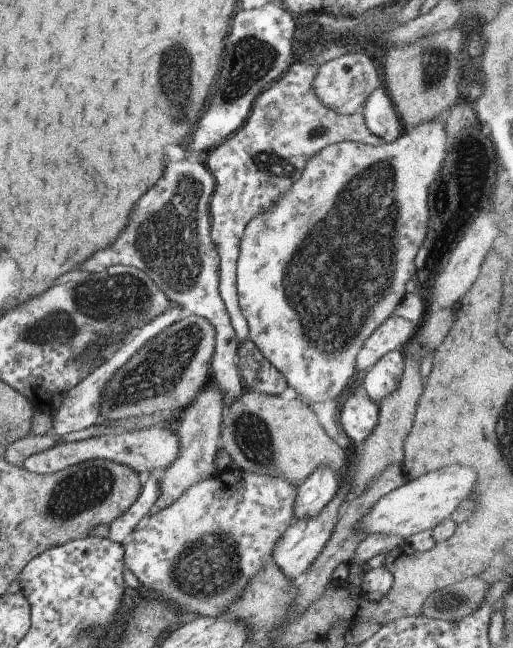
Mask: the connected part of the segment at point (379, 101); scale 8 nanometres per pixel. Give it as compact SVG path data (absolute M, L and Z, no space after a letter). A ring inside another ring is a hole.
M383 86L370 92L361 110L365 126L379 141L390 143L403 134L403 126L397 116L390 96Z

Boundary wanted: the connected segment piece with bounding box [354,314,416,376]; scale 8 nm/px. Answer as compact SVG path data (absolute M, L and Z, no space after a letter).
M397 314L389 315L357 351L354 364L356 374L361 376L388 352L403 350L415 331L415 326L408 320Z

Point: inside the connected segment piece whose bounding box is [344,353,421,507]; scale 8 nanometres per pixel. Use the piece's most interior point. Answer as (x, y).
(384, 446)

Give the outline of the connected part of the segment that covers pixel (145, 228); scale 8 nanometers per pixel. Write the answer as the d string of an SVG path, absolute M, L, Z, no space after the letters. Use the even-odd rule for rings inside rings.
M195 159L165 160L164 171L155 188L139 198L121 238L111 248L95 252L81 268L93 272L93 266L129 265L142 270L171 304L188 308L193 315L207 319L214 330L211 359L213 385L222 394L222 405L231 406L245 390L237 372L238 338L230 323L218 291L216 246L210 237L208 204L215 186L213 175Z

